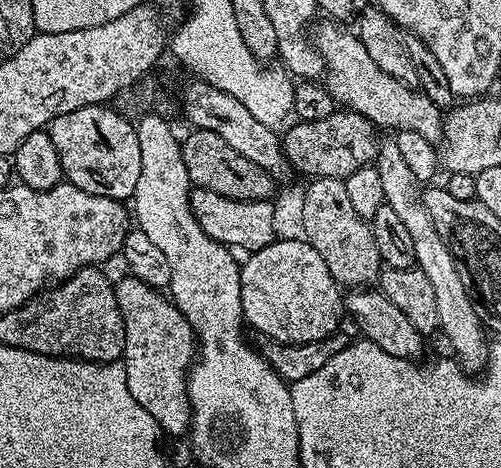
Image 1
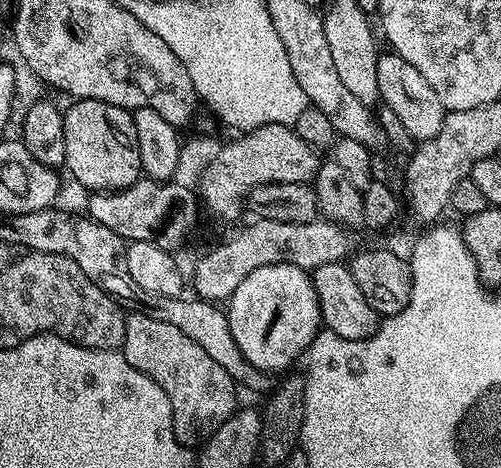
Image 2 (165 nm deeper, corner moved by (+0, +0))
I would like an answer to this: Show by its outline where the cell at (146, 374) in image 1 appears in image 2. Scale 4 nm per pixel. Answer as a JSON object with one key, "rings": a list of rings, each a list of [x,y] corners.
{"rings":[[[132,310],[124,317],[126,322],[126,338],[122,349],[126,362],[142,374],[152,376],[162,390],[166,390],[166,398],[170,398],[172,407],[172,425],[176,440],[180,444],[185,444],[187,448],[195,449],[197,446],[203,446],[204,443],[230,418],[233,412],[237,411],[236,392],[238,386],[198,346],[198,342],[186,338],[182,330],[175,326],[169,326],[167,322],[158,322],[158,318],[150,318],[150,314]]]}

